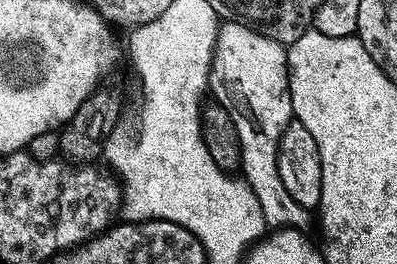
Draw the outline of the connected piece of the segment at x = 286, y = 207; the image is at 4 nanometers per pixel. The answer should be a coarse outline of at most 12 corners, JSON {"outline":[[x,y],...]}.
{"outline":[[223,21],[208,90],[235,124],[267,227],[311,211],[276,168],[294,118],[283,43]]}

